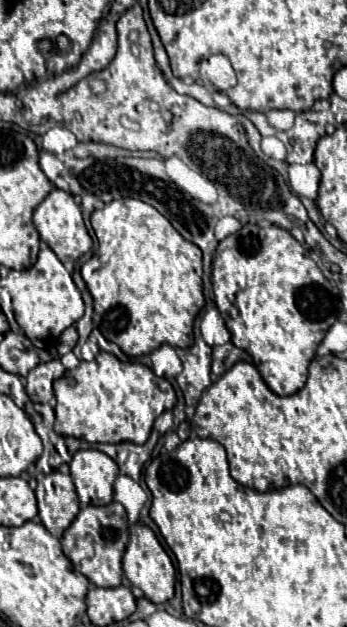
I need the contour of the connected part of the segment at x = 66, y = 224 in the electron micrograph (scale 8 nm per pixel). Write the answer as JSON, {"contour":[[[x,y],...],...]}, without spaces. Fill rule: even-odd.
{"contour":[[[55,188],[47,194],[47,198],[33,212],[33,224],[35,224],[41,240],[45,240],[51,250],[57,250],[57,258],[61,258],[61,262],[75,262],[93,246],[91,236],[83,224],[79,206],[75,204],[73,196],[63,190]]]}

